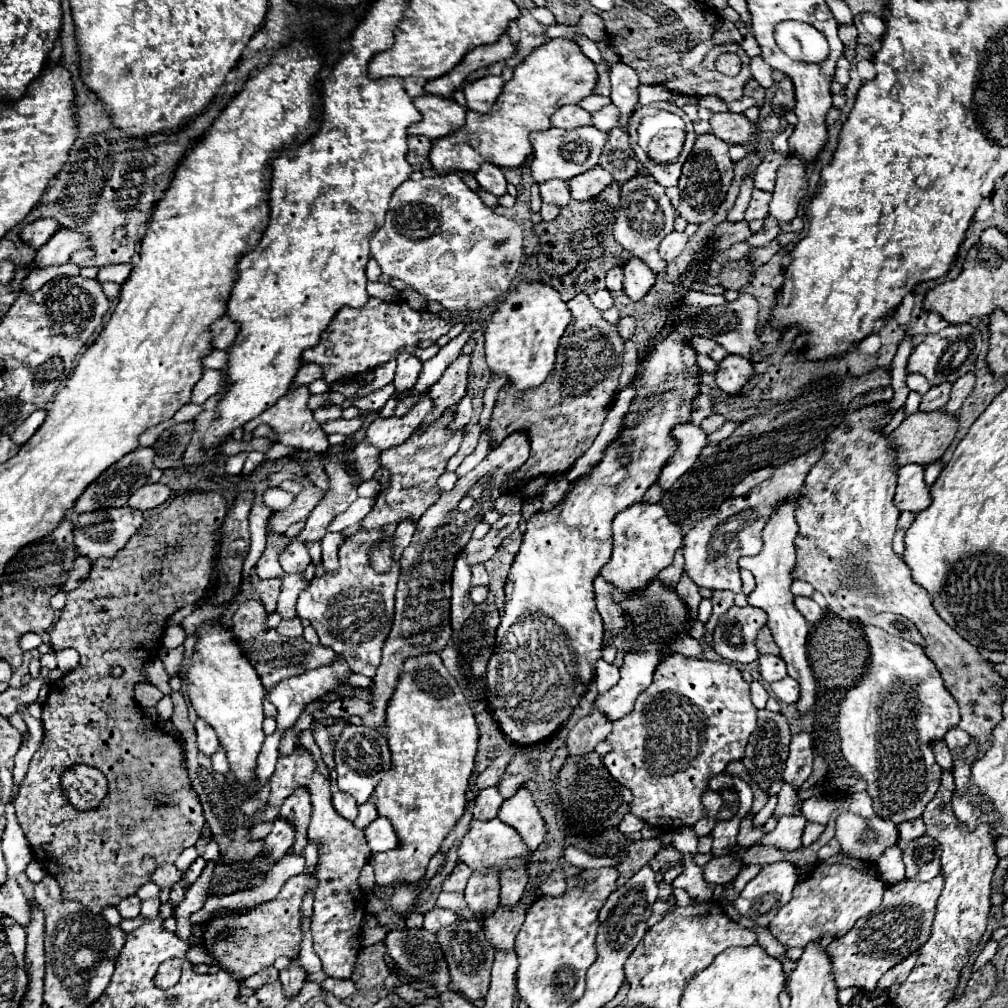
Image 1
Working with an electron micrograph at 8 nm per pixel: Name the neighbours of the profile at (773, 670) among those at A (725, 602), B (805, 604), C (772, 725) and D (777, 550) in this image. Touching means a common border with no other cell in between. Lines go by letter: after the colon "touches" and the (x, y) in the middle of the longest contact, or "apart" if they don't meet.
A: apart
B: apart
C: apart
D: touches (784, 662)

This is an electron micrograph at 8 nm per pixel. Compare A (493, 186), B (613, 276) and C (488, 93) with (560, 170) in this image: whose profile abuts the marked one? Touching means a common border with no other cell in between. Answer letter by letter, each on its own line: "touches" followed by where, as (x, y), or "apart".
A: apart
B: apart
C: apart

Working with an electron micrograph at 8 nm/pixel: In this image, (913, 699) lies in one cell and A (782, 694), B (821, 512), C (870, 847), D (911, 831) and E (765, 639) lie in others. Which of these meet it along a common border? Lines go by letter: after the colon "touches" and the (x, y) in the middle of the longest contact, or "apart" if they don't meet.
A: apart
B: touches (943, 683)
C: touches (886, 819)
D: touches (909, 819)
E: apart

